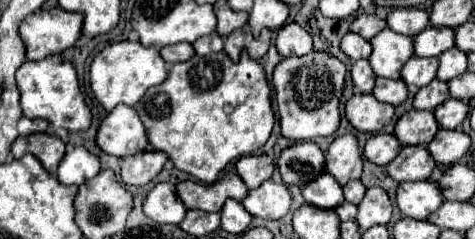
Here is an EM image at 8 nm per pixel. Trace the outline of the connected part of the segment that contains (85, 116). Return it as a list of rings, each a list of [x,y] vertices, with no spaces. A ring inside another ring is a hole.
[[[60,54],[48,56],[38,62],[24,62],[16,72],[16,82],[20,88],[20,106],[26,118],[42,118],[48,120],[52,130],[66,128],[68,132],[82,132],[92,126],[92,112],[80,92],[76,68]]]

